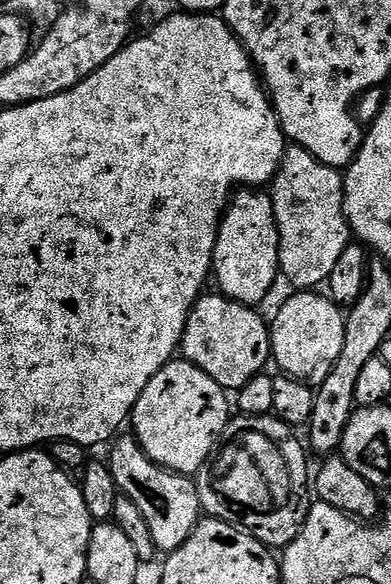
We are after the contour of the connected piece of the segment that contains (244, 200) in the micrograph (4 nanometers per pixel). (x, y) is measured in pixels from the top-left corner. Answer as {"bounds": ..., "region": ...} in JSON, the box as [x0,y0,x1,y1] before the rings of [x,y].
{"bounds":[212,187,281,307],"region":[[[241,187],[233,192],[216,236],[212,256],[214,285],[221,294],[243,305],[260,307],[281,276],[279,229],[271,196],[260,187]]]}

